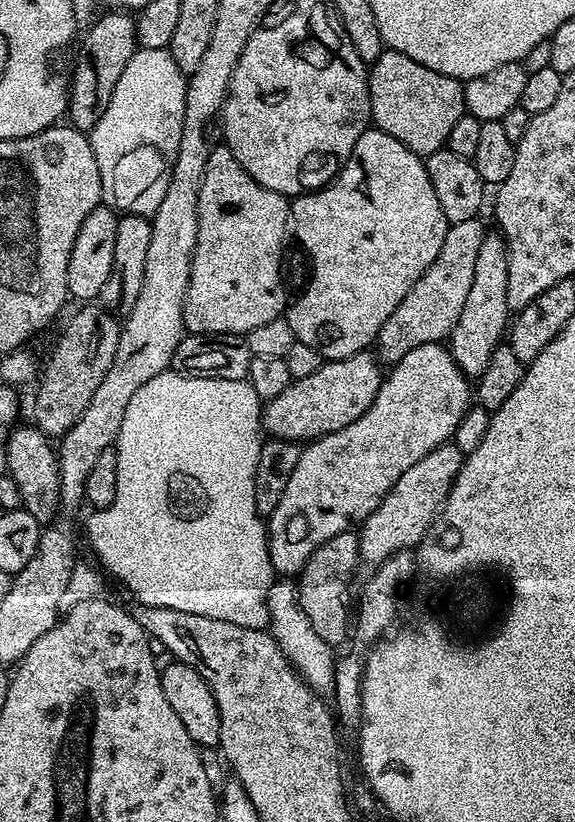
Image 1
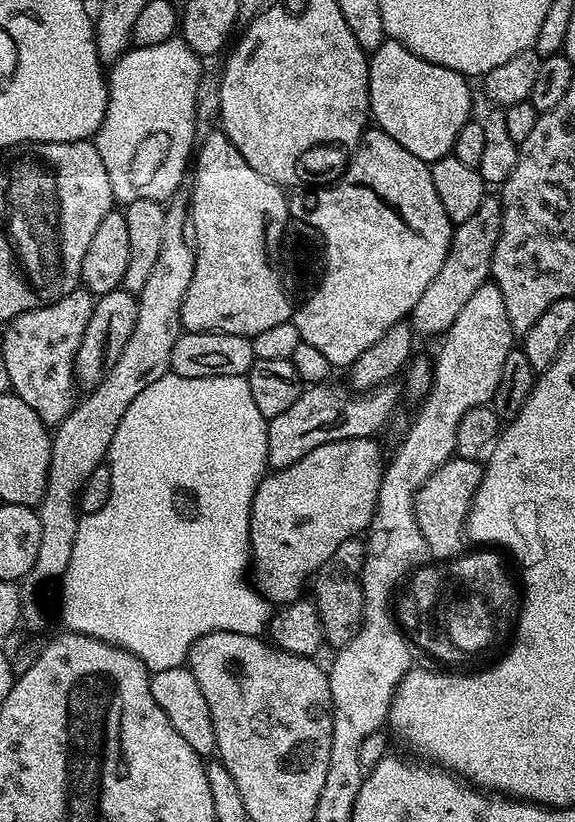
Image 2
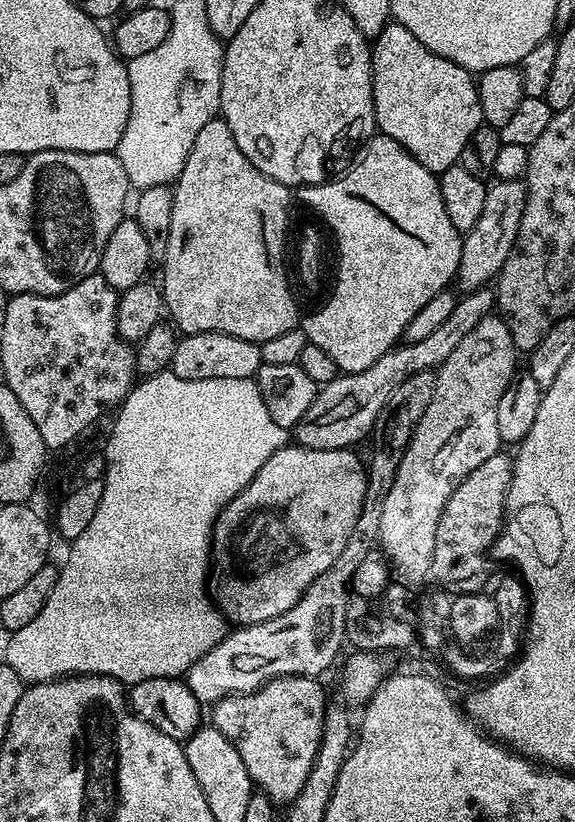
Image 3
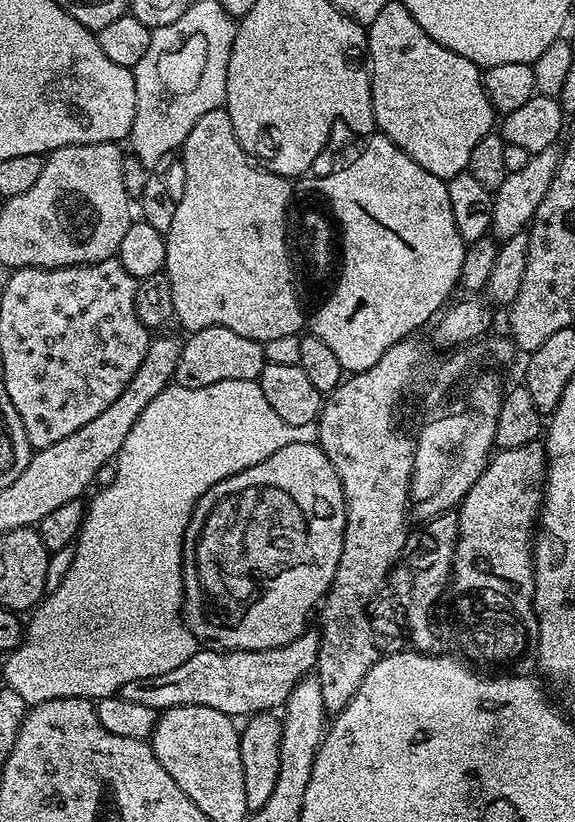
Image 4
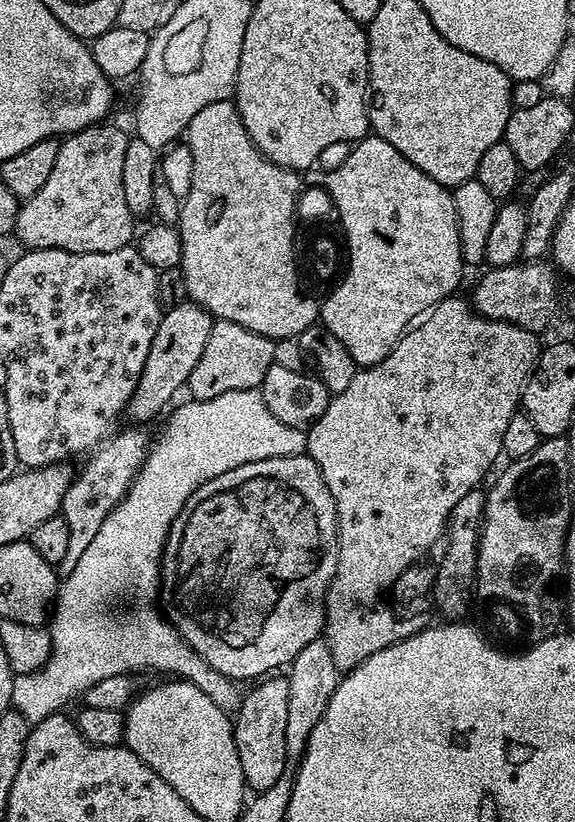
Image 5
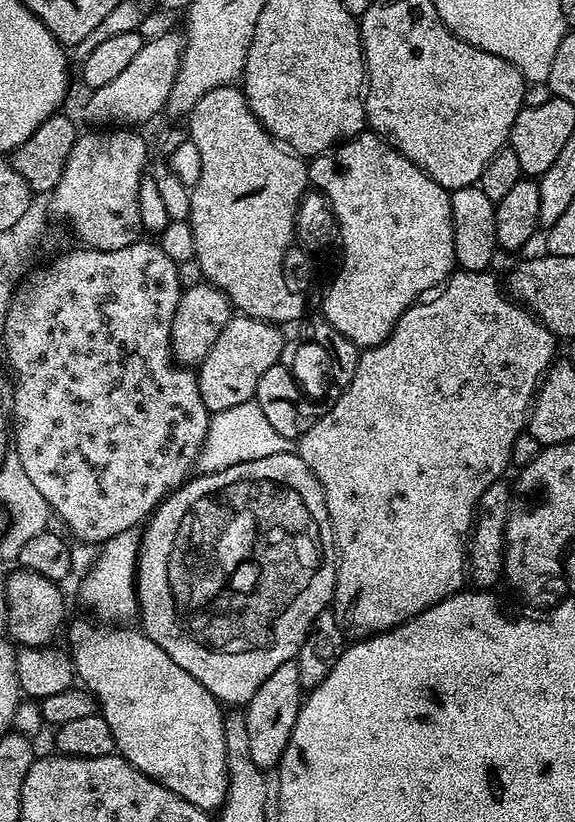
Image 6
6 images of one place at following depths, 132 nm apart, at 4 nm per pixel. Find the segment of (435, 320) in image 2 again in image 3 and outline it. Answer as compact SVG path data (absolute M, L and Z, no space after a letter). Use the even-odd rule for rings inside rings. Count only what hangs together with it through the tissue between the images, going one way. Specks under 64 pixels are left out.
M500 182L487 185L482 214L479 215L473 228L463 233L462 254L455 283L461 284L465 293L475 292L477 288L491 285L502 270L506 258L510 258L510 250L516 241L520 217L515 211L504 212L504 188L505 185Z

